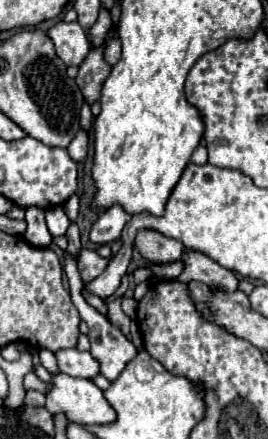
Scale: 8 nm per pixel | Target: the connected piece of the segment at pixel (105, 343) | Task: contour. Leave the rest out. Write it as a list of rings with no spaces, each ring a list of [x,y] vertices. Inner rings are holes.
[[[68,252],[64,254],[64,272],[66,272],[68,280],[70,280],[72,302],[74,302],[74,306],[78,308],[80,318],[82,318],[82,320],[88,324],[88,328],[90,328],[90,332],[88,332],[88,338],[90,338],[90,354],[92,354],[92,358],[98,360],[98,364],[100,364],[100,374],[102,374],[104,378],[108,378],[108,380],[116,380],[116,378],[120,376],[120,372],[124,370],[124,366],[136,356],[136,348],[134,348],[134,344],[132,344],[130,340],[124,338],[124,334],[122,334],[114,324],[110,324],[98,310],[94,310],[92,306],[86,304],[86,300],[84,300],[82,294],[80,294],[84,282],[82,282],[82,278],[80,278],[78,268],[76,268],[76,258],[70,256]]]

